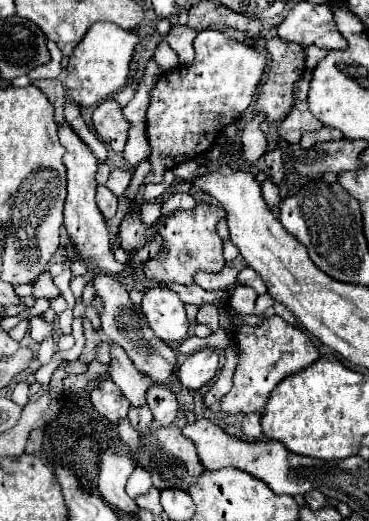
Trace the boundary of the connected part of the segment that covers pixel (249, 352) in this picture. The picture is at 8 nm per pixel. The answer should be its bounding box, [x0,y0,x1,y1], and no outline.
[222,315,320,415]

